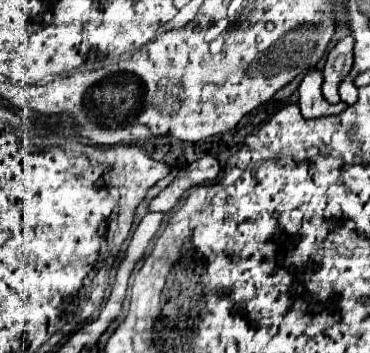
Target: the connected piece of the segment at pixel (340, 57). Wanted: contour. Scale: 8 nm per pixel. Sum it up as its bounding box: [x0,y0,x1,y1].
[322,37,354,103]

